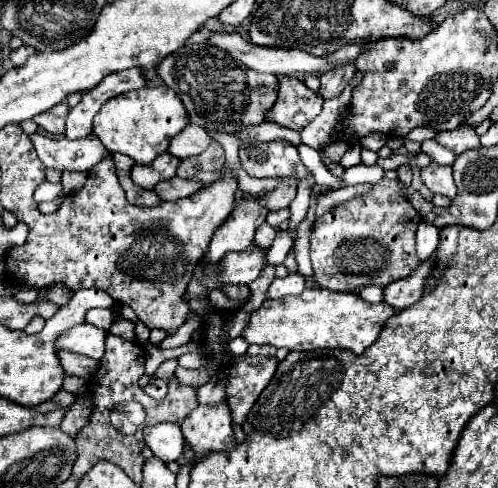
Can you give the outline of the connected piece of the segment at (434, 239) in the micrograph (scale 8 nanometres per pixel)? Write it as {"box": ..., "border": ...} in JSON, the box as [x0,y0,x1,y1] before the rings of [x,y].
{"box":[416,221,438,261],"border":[[[422,221],[418,225],[418,231],[416,231],[416,255],[420,261],[428,259],[428,257],[434,257],[436,255],[436,249],[438,249],[438,229],[426,221]]]}

